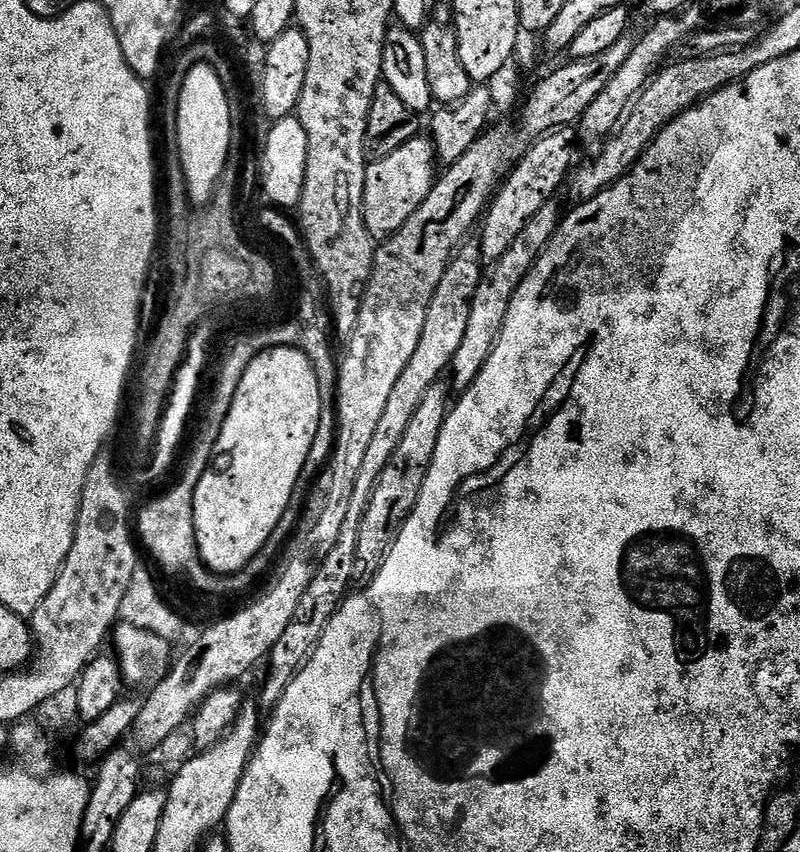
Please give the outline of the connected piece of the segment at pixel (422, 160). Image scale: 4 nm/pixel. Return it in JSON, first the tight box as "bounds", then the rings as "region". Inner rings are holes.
{"bounds":[364,134,437,242],"region":[[[417,134],[406,146],[398,146],[387,158],[371,161],[366,167],[364,179],[364,221],[373,241],[383,242],[395,234],[426,202],[434,183],[432,164],[437,163],[436,150],[427,135]]]}

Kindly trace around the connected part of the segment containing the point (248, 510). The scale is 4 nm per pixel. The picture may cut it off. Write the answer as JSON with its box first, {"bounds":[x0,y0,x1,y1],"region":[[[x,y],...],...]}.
{"bounds":[192,347,321,574],"region":[[[299,347],[266,348],[246,366],[246,374],[242,374],[242,382],[238,382],[238,390],[232,396],[230,414],[222,422],[216,452],[194,490],[192,517],[203,567],[217,574],[233,574],[266,546],[290,506],[294,484],[318,434],[321,410],[320,387],[312,359]]]}

